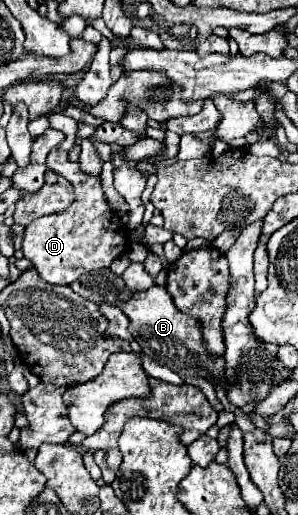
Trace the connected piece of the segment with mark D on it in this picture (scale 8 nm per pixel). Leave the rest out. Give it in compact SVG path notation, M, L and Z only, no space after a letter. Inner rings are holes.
M52 148L46 166L72 182L72 186L76 188L76 200L68 210L60 214L50 214L30 222L24 228L22 252L24 258L34 264L38 276L44 282L72 284L80 274L108 268L114 258L124 254L128 242L126 228L122 226L120 218L110 210L100 188L100 178L86 174L78 162L70 162L64 150Z

